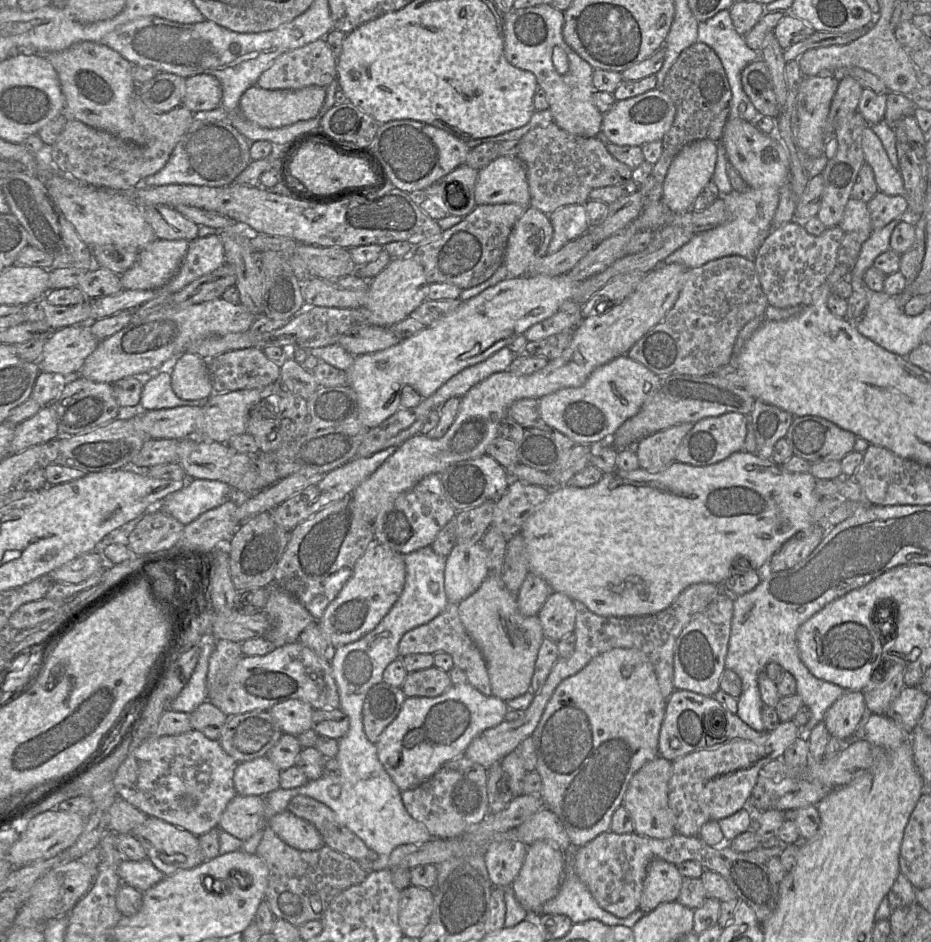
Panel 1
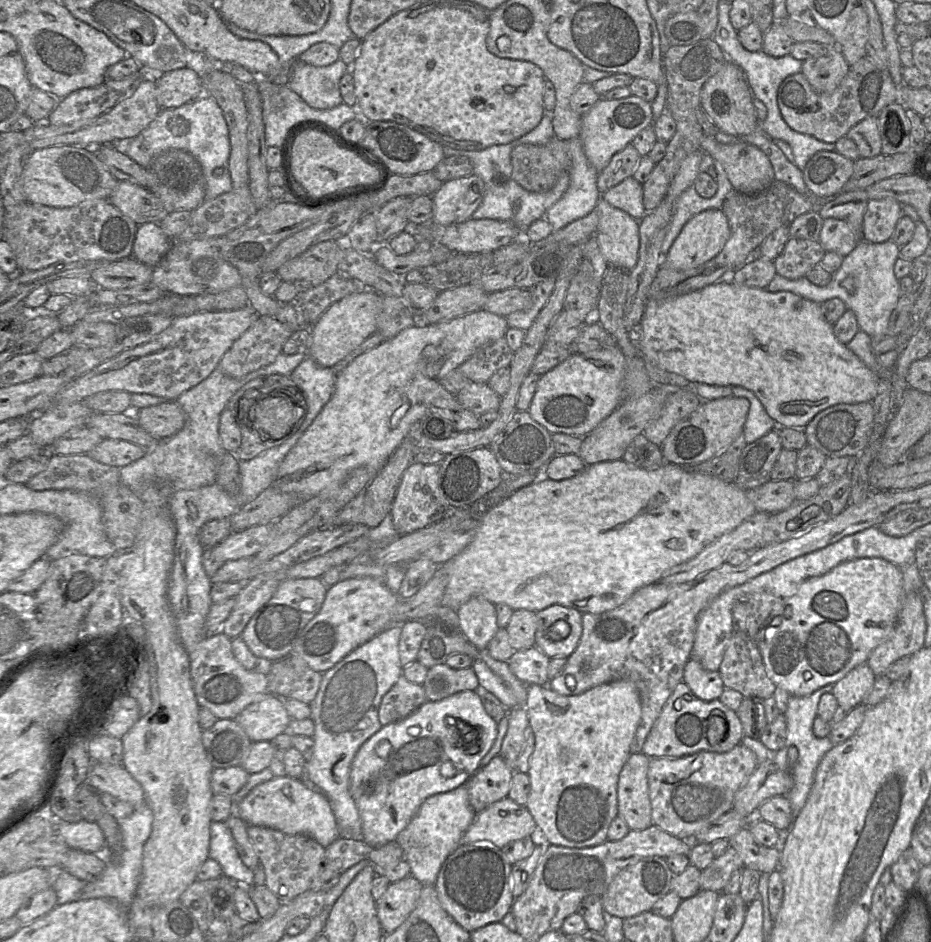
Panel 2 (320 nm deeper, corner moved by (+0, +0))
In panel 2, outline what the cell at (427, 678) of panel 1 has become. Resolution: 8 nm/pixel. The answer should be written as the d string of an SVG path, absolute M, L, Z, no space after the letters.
M445 663L428 668L422 684L427 701L439 701L460 691L476 691L478 678L472 669L452 669Z

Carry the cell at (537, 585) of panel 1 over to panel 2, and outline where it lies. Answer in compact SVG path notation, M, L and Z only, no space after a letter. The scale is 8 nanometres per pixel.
M525 609L514 610L505 628L513 650L525 650L535 646L536 628L535 612Z

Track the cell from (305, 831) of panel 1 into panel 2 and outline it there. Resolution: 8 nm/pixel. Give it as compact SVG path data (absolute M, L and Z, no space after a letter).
M290 776L274 777L253 788L235 807L238 815L247 825L262 826L279 830L287 835L306 835L324 848L341 837L341 832L324 793L309 788L300 779Z

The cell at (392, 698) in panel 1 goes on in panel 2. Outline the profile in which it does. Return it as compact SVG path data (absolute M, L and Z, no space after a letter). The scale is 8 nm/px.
M401 675L394 686L383 696L378 710L382 726L398 722L427 702L422 685L410 682Z

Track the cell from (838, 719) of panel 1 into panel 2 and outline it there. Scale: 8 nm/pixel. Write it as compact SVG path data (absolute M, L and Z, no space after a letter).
M867 662L863 663L836 682L831 693L840 707L851 710L862 703L872 689L876 677Z

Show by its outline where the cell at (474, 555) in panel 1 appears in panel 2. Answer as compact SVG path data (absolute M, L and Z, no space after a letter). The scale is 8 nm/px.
M474 596L456 611L460 632L478 650L486 649L499 629L495 604L481 596Z

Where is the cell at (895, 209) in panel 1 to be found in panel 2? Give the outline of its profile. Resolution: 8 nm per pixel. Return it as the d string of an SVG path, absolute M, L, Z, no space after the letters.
M893 198L869 199L863 217L861 240L882 243L891 239L903 215L902 204Z

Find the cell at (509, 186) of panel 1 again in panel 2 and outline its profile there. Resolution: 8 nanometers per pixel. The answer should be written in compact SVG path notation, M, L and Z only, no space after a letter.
M474 174L444 182L431 196L432 222L446 226L468 220L481 204L484 192L484 182Z

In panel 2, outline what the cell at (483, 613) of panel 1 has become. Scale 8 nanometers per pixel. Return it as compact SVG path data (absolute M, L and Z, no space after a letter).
M626 679L595 686L581 694L564 696L546 686L526 685L525 709L535 738L529 760L531 790L526 807L538 827L538 837L545 844L585 848L607 839L611 822L618 816L618 781L631 755L630 746L641 720L641 700L635 684Z

